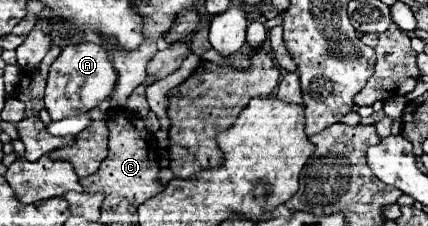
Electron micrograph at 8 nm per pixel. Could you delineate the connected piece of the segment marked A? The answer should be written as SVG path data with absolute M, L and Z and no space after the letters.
M80 42L64 46L62 54L54 60L46 84L46 110L52 120L62 120L92 110L96 104L106 100L116 84L116 70L106 54L106 48L94 42Z

